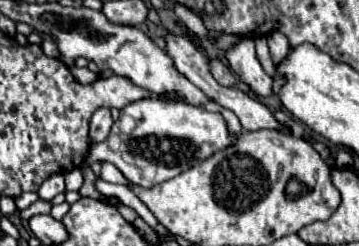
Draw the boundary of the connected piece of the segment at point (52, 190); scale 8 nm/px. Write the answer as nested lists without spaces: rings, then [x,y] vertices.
[[[56,173],[56,175],[50,175],[38,189],[38,195],[40,199],[44,201],[52,201],[58,193],[64,193],[66,187],[64,187],[64,175],[62,173]]]

